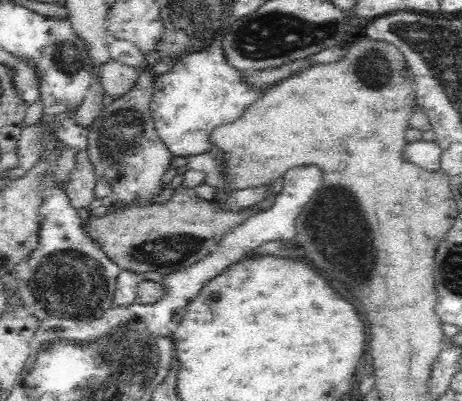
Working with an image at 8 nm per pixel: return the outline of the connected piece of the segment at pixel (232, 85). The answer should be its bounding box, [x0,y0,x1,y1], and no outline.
[150,45,264,155]

